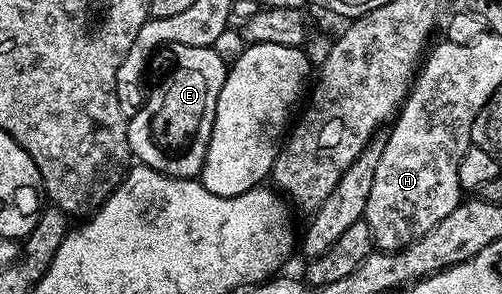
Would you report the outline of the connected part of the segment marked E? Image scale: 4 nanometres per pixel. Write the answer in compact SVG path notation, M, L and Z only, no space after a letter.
M172 44L171 52L173 55L169 58L169 71L165 74L165 79L158 84L157 87L148 91L145 105L139 108L139 112L135 112L133 118L128 119L129 124L129 152L130 155L140 165L150 166L151 169L157 170L161 174L166 174L168 178L191 178L196 179L201 173L203 164L205 163L205 157L207 156L207 148L209 147L209 141L211 140L211 132L213 131L213 125L215 124L215 112L217 111L217 105L219 104L219 92L223 88L225 83L225 76L227 73L227 64L219 56L219 52L215 52L211 46L192 46L191 44Z

